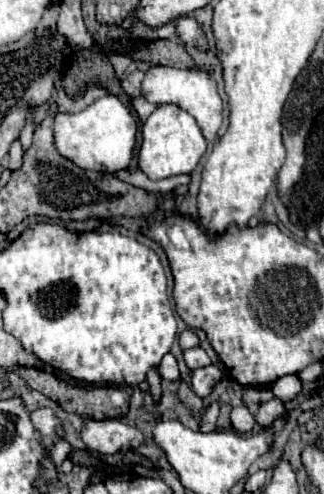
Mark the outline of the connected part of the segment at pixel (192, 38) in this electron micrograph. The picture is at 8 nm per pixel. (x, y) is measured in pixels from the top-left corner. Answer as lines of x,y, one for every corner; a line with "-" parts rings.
193,16
177,18
176,28
179,37
185,44
199,47
200,50
208,49
206,35

